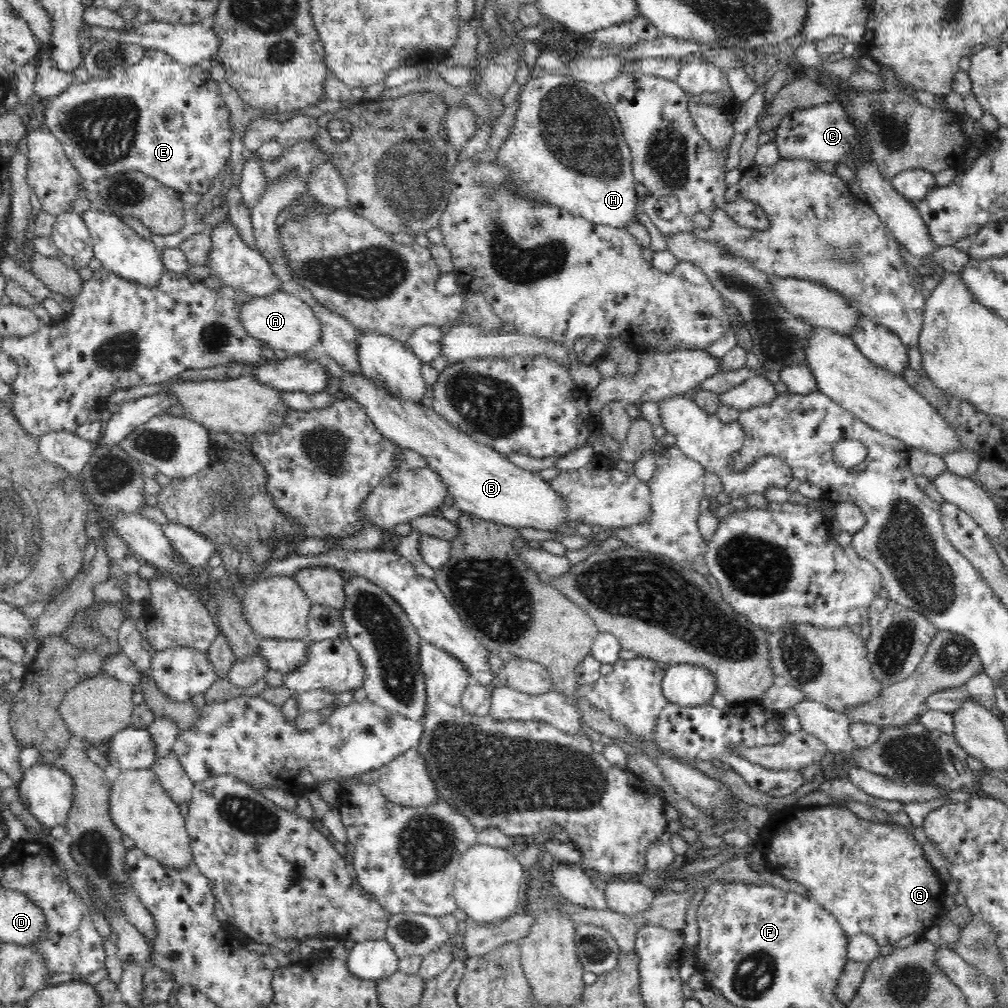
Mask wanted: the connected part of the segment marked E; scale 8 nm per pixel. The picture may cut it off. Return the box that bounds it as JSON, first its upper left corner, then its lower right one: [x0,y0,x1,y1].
[40,49,232,194]

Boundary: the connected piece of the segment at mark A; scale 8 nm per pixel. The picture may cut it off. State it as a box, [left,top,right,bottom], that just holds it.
[239,290,322,356]

